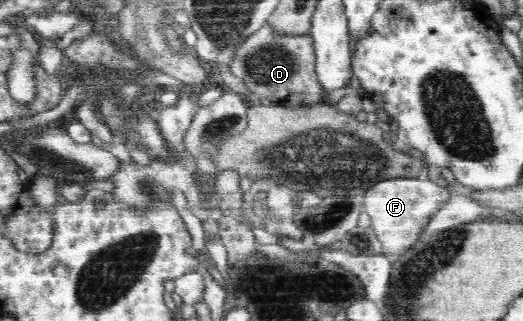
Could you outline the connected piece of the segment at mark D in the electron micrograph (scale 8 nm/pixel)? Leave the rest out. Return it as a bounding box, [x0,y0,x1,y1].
[229,22,326,110]

